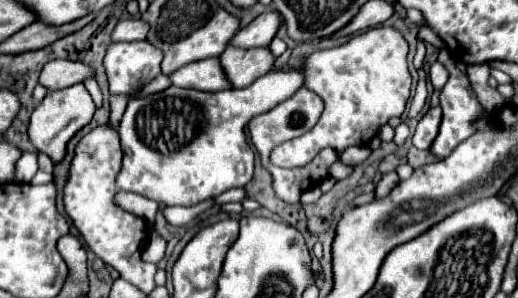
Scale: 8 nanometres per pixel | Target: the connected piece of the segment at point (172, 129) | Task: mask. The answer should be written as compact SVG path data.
M305 66L293 70L271 70L267 76L257 78L253 84L241 90L221 90L221 92L199 92L183 88L167 88L159 94L145 98L133 98L119 124L123 166L117 176L117 184L125 192L143 194L155 202L165 202L167 206L195 206L207 198L215 198L229 188L245 186L253 178L253 150L245 140L245 126L251 118L273 110L279 102L291 98L305 84Z

